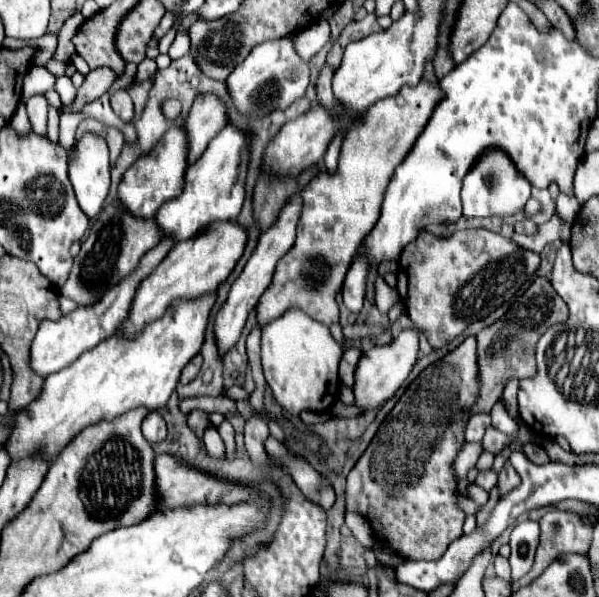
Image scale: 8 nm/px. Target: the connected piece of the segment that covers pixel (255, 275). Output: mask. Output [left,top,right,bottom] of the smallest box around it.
[215,193,301,359]

